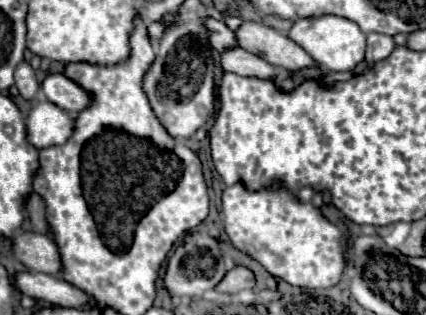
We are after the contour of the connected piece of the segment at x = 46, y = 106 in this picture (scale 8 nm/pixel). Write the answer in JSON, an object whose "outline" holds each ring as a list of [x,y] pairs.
{"outline":[[[49,100],[35,102],[25,124],[29,142],[39,150],[53,144],[65,144],[75,132],[75,118]]]}

